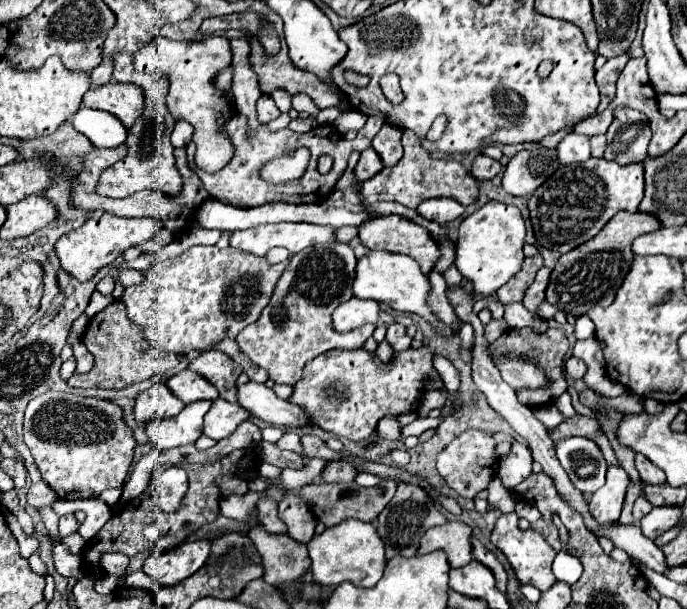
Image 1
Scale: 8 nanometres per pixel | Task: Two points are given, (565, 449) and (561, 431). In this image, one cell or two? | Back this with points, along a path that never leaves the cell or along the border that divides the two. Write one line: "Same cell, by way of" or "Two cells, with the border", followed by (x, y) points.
Two cells, with the border (556, 442), (559, 439), (574, 436), (588, 437), (594, 440), (600, 447), (608, 466)

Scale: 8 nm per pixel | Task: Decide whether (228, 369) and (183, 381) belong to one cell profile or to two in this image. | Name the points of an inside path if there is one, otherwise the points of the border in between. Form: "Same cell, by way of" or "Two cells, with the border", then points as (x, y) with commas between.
Two cells, with the border (188, 367), (191, 371), (194, 370), (194, 372), (201, 374), (201, 377), (207, 378), (213, 384), (213, 387), (217, 388), (219, 397)

